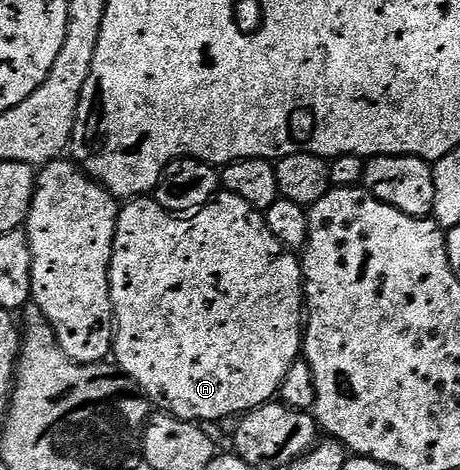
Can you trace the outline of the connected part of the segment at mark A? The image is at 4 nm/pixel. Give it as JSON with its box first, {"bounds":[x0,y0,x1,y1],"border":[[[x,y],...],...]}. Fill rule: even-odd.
{"bounds":[110,192,306,424],"border":[[[227,192],[217,193],[211,202],[195,211],[191,216],[177,216],[170,210],[163,210],[152,196],[137,196],[125,201],[119,207],[114,232],[114,248],[110,260],[110,296],[114,315],[114,362],[137,387],[161,411],[185,418],[188,422],[209,424],[219,418],[228,418],[231,414],[243,416],[249,410],[257,410],[279,395],[282,380],[290,372],[290,364],[298,361],[302,354],[302,339],[306,325],[306,299],[304,297],[304,271],[302,262],[293,251],[282,245],[270,232],[263,213],[256,210],[242,196]]]}

